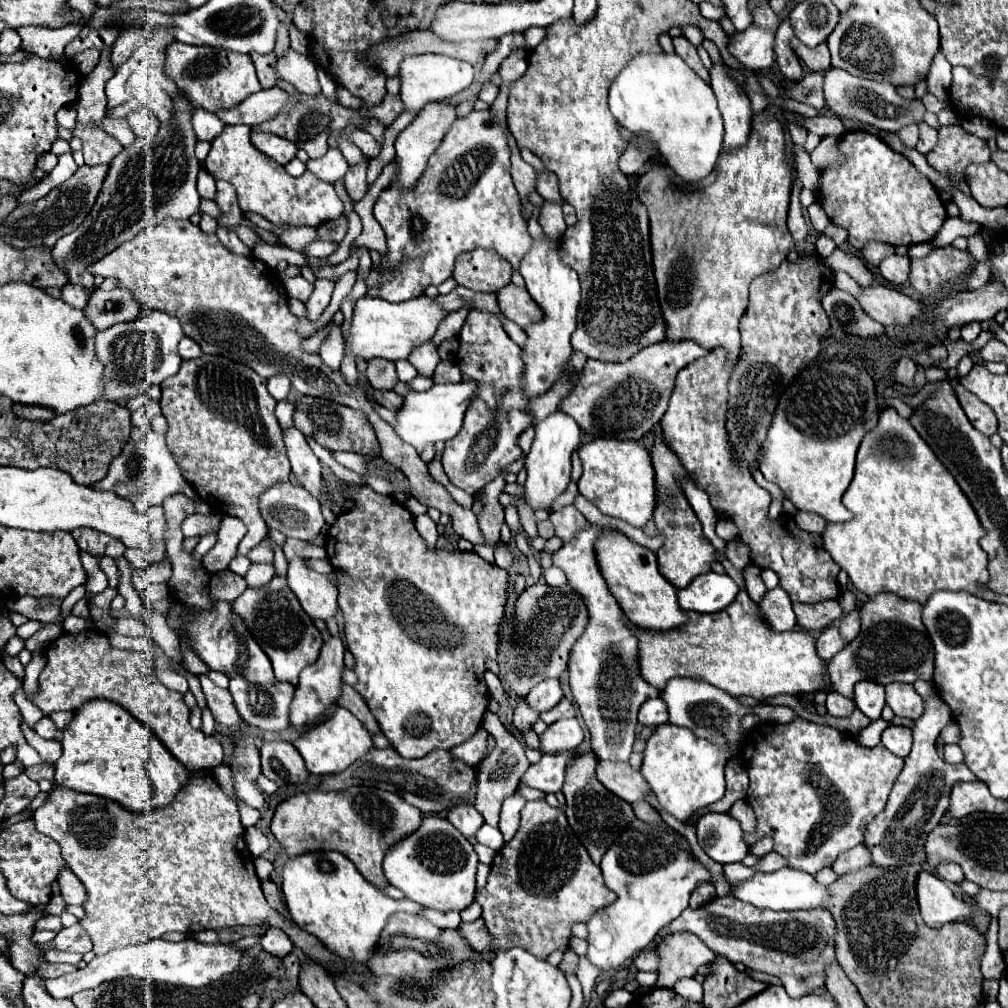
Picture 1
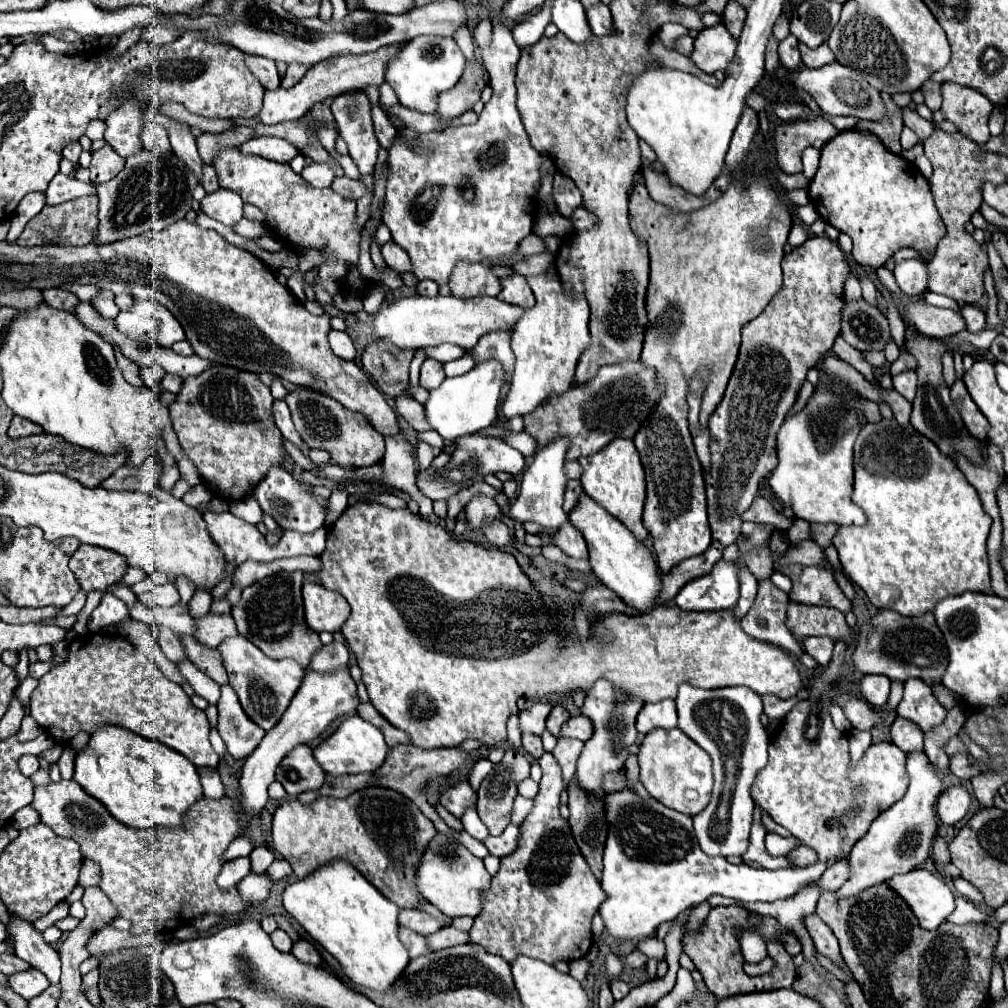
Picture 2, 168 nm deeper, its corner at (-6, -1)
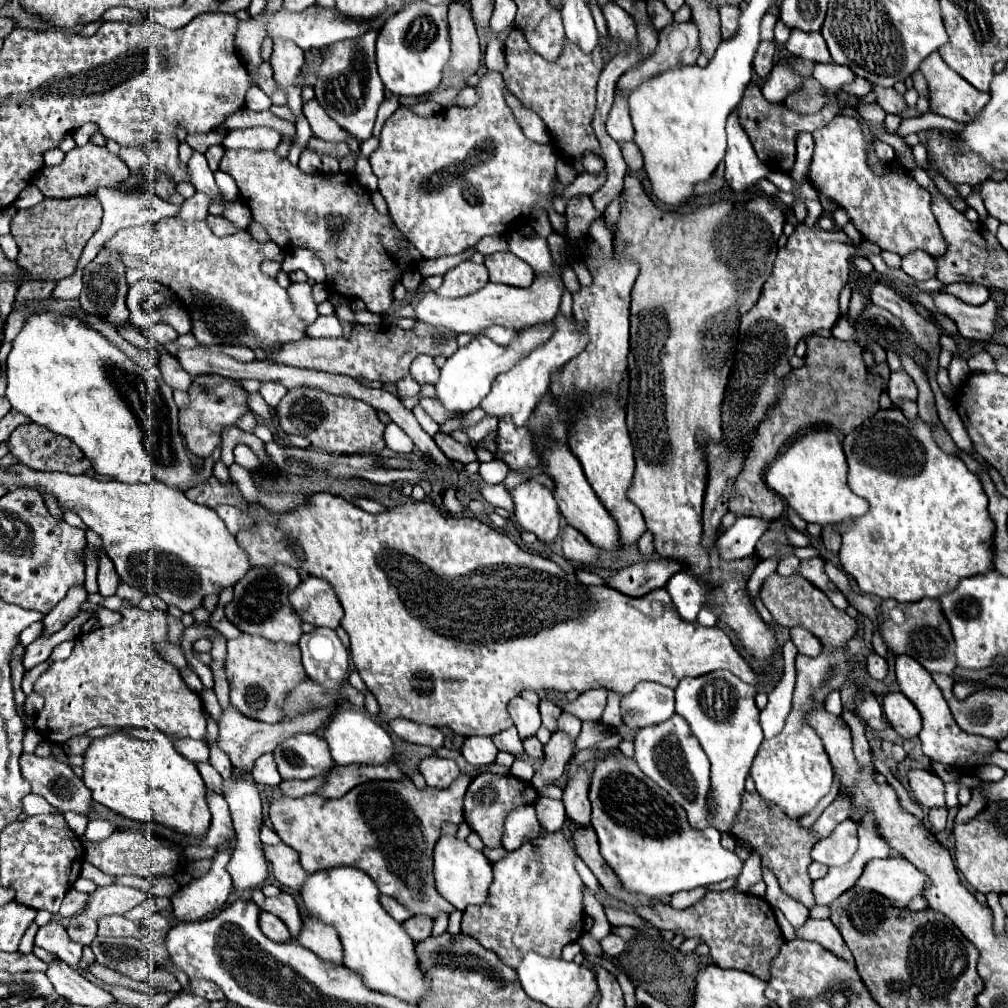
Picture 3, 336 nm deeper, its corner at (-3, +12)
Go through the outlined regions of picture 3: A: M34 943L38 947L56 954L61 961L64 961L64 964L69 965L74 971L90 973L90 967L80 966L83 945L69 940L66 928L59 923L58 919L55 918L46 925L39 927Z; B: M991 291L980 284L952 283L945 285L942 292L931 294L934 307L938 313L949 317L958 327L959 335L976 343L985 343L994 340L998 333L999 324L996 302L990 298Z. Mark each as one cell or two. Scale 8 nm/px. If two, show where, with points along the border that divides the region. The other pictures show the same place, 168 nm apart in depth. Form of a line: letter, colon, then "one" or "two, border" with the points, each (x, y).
A: one
B: two, border (942, 291), (974, 305), (981, 304), (990, 299)

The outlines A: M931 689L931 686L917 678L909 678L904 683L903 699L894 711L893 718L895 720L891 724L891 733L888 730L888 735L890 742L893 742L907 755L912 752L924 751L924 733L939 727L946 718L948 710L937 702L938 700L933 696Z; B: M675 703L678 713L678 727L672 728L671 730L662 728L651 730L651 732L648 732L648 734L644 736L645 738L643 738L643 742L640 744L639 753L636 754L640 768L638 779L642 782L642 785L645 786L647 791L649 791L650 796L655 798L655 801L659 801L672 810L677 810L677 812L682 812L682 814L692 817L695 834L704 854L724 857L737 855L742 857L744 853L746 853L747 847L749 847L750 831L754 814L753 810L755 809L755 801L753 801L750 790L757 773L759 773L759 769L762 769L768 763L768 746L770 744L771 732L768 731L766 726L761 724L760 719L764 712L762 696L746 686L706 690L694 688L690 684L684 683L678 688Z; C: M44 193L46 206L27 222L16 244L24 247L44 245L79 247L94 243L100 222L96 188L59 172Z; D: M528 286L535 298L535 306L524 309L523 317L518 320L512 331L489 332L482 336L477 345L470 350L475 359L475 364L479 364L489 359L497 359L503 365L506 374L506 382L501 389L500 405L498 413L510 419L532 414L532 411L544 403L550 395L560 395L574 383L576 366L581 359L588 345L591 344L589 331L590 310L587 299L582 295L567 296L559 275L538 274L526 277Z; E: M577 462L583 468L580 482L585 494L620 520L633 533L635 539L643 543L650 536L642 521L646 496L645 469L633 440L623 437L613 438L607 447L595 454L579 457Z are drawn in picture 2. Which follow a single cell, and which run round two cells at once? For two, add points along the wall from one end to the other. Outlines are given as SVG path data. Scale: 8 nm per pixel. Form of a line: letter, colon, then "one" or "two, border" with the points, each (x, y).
A: two, border (895, 715), (898, 714), (910, 719), (924, 732)
B: two, border (678, 726), (708, 755), (711, 761), (713, 777), (711, 797), (705, 807), (692, 817)
C: two, border (97, 195), (82, 195), (57, 204), (46, 205)
D: two, border (510, 331), (509, 344), (514, 355), (514, 363), (511, 369), (508, 390), (501, 401)
E: one

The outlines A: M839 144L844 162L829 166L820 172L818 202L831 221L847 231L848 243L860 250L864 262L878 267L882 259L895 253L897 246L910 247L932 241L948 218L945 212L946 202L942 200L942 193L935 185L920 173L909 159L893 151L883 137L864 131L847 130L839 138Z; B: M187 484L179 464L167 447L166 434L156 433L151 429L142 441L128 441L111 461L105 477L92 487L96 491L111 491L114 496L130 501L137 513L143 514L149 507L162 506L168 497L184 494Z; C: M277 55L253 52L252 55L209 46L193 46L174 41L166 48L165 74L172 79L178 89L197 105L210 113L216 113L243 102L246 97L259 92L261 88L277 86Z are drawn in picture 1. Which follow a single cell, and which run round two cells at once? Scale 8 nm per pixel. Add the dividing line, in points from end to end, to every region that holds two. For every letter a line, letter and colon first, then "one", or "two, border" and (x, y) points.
A: two, border (894, 247), (887, 242), (870, 240), (861, 250)
B: one
C: two, border (251, 55), (257, 80), (262, 87)

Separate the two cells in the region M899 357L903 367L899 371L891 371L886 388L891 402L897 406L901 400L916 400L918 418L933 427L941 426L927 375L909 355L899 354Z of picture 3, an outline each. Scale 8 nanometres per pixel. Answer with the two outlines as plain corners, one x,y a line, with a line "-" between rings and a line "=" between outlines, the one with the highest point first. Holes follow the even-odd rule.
899,354
899,357
900,363
903,366
902,369
912,377
918,389
918,397
916,398
918,418
933,427
941,426
942,423
939,420
935,407
935,396
931,390
927,375
922,371
920,366
916,365
916,361
909,357
909,355
=
904,369
891,372
886,390
894,406
899,405
901,400
916,400
918,389
912,377

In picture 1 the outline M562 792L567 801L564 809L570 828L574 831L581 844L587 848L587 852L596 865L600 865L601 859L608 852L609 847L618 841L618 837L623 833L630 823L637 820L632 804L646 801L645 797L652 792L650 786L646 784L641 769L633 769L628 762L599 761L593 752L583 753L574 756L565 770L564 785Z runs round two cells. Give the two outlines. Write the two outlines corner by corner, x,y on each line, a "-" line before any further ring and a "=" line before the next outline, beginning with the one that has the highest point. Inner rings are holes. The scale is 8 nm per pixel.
593,752
574,756
565,770
562,792
567,801
564,809
570,828
574,831
581,844
587,848
587,852
596,865
600,865
601,859
608,852
609,847
618,841
630,823
637,820
632,804
620,799
609,789
602,786
597,780
596,768
599,760
=
599,761
596,774
602,786
629,804
646,801
645,797
652,792
641,769
633,769
628,762

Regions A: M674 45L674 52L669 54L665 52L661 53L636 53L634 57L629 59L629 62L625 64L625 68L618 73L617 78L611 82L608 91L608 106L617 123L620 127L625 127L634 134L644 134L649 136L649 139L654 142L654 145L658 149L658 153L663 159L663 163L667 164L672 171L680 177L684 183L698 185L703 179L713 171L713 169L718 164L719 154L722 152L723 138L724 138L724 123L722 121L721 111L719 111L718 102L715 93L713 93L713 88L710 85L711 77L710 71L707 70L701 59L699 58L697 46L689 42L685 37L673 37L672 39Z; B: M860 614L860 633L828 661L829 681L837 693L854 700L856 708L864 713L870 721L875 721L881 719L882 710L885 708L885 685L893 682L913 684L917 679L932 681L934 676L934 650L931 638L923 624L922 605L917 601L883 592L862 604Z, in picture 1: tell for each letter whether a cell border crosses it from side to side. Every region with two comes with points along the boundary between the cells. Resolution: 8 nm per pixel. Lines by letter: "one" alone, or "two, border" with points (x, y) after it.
A: two, border (673, 52), (691, 68), (709, 84)
B: two, border (884, 685), (872, 680), (860, 680), (853, 687), (854, 699)

